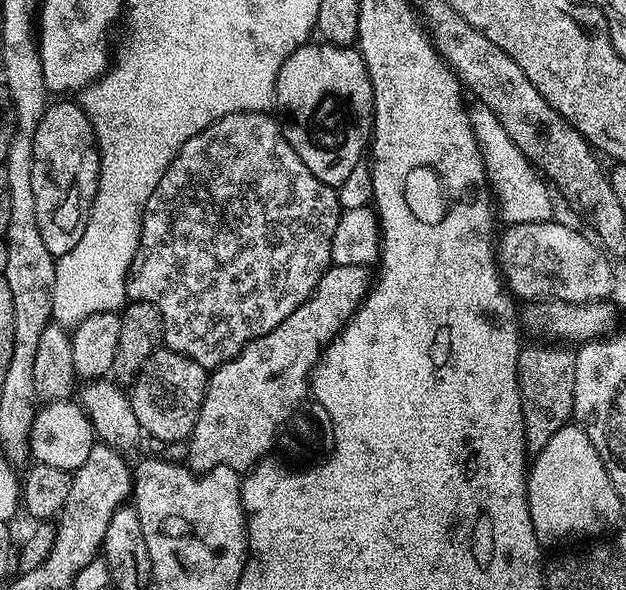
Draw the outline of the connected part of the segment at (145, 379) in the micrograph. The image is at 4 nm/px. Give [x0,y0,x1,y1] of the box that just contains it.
[130,346,209,444]

